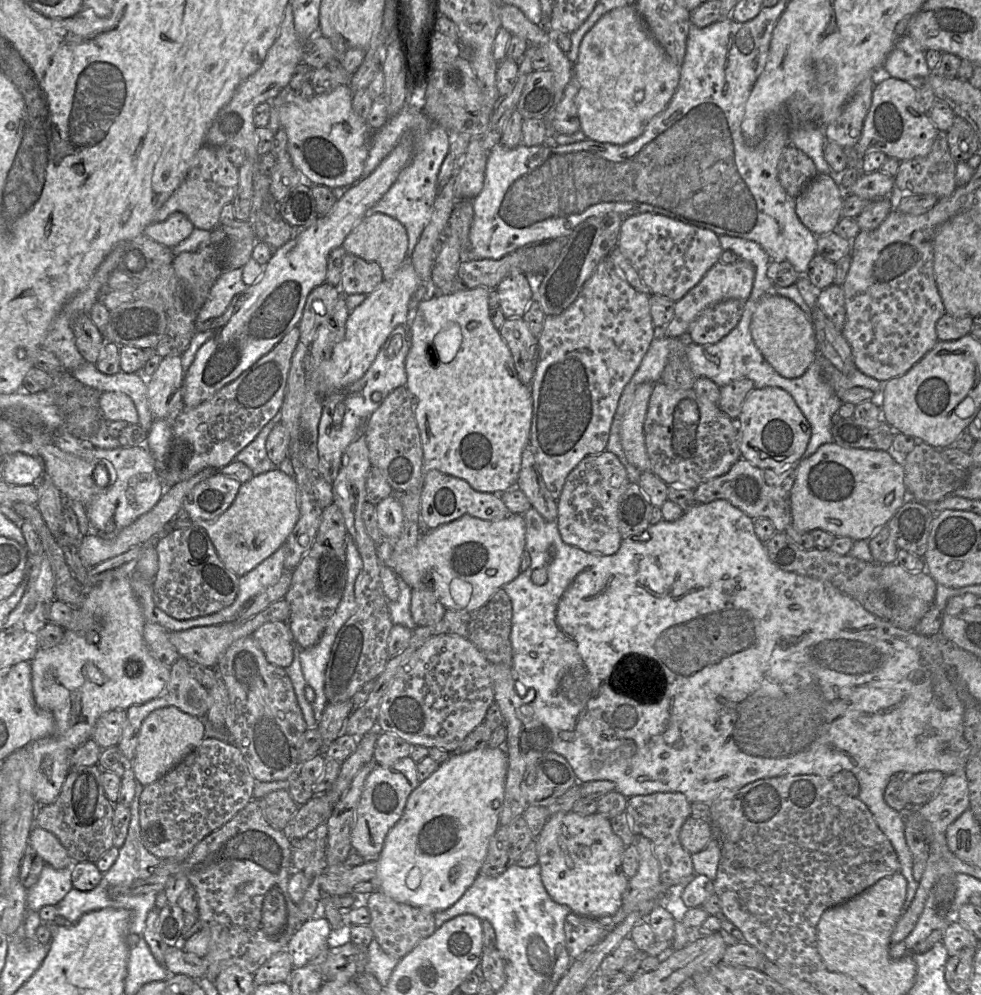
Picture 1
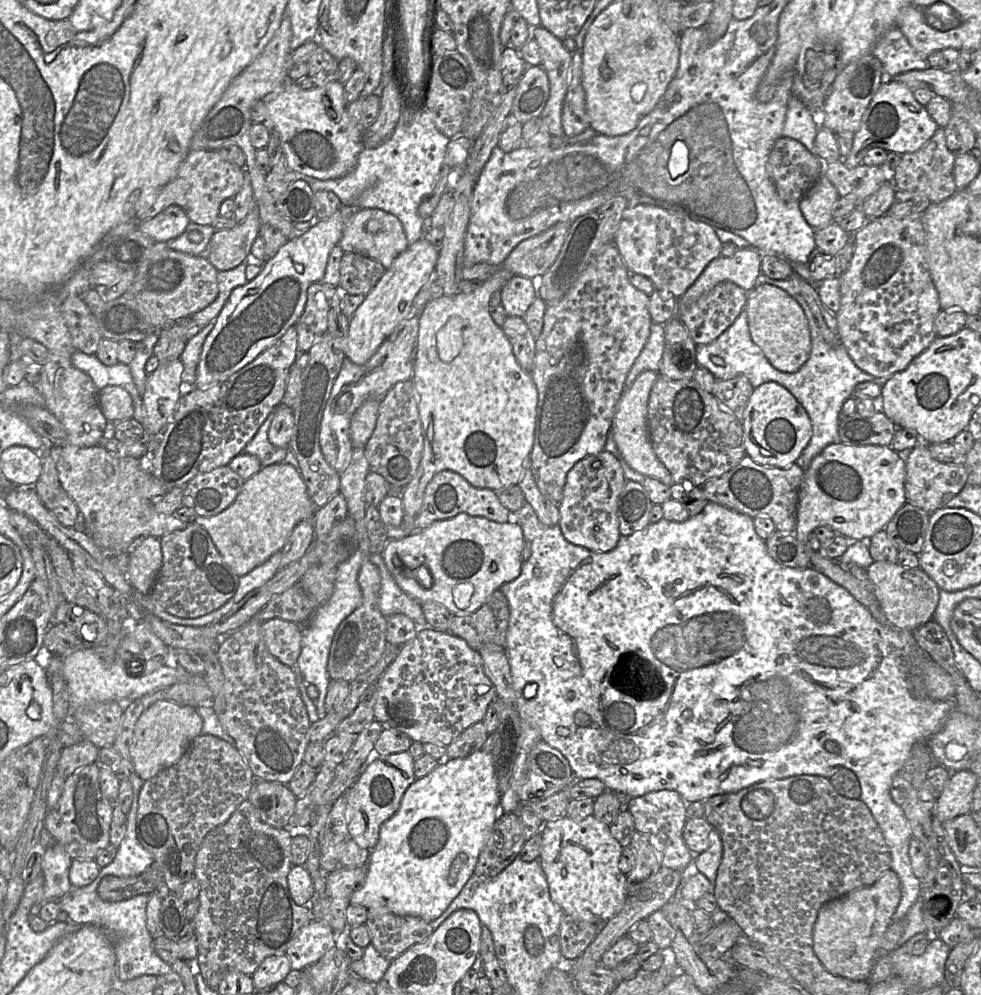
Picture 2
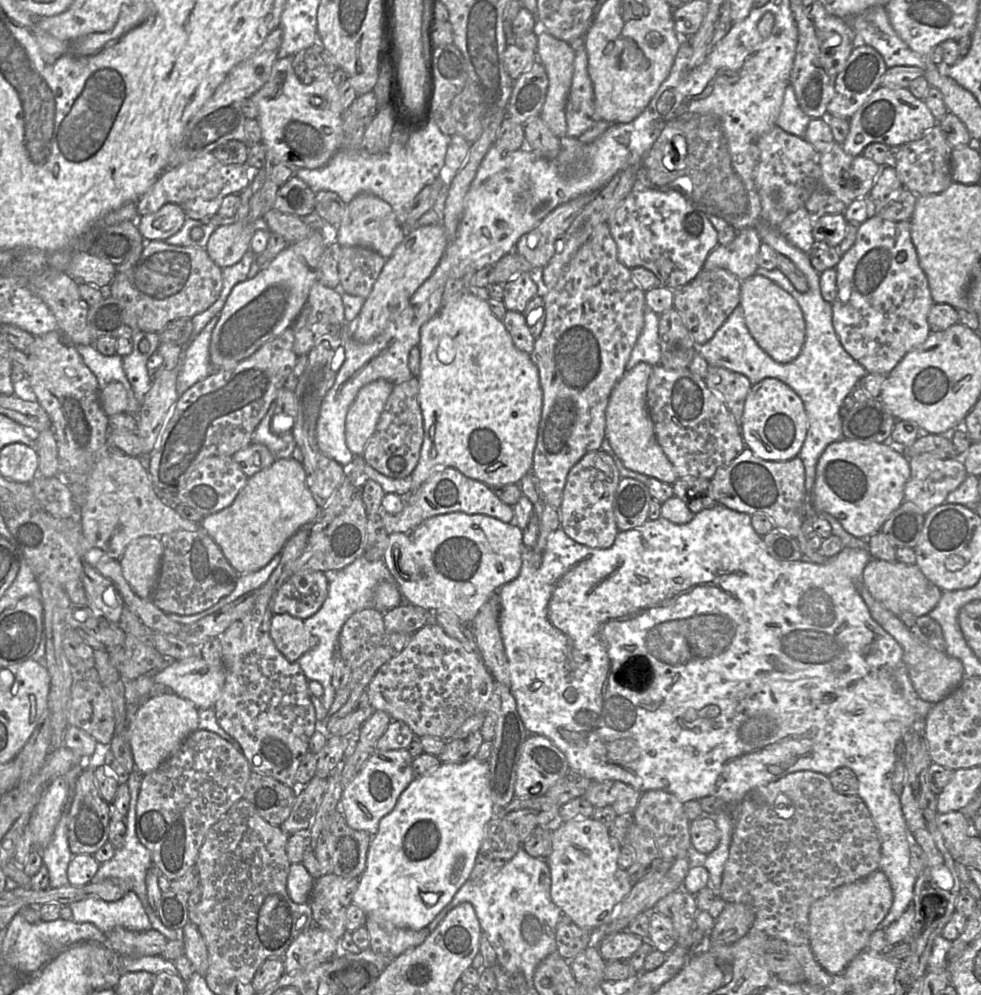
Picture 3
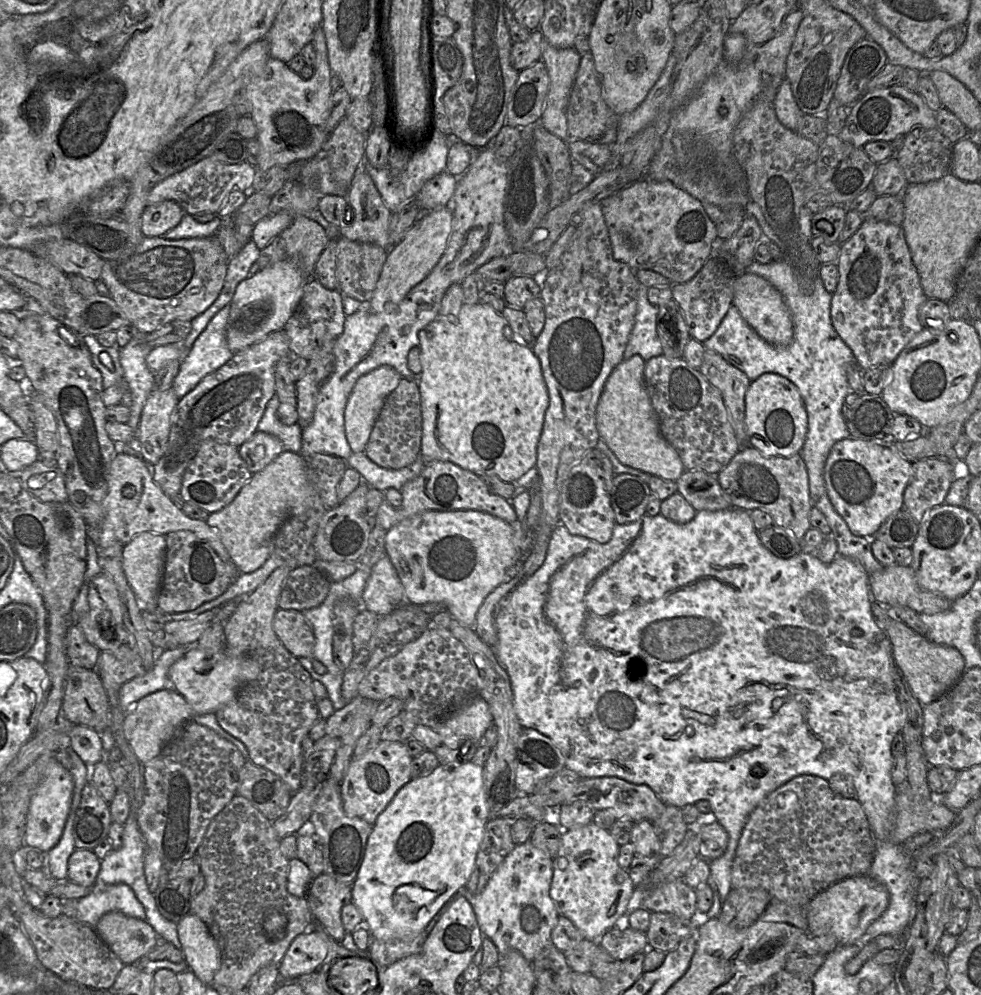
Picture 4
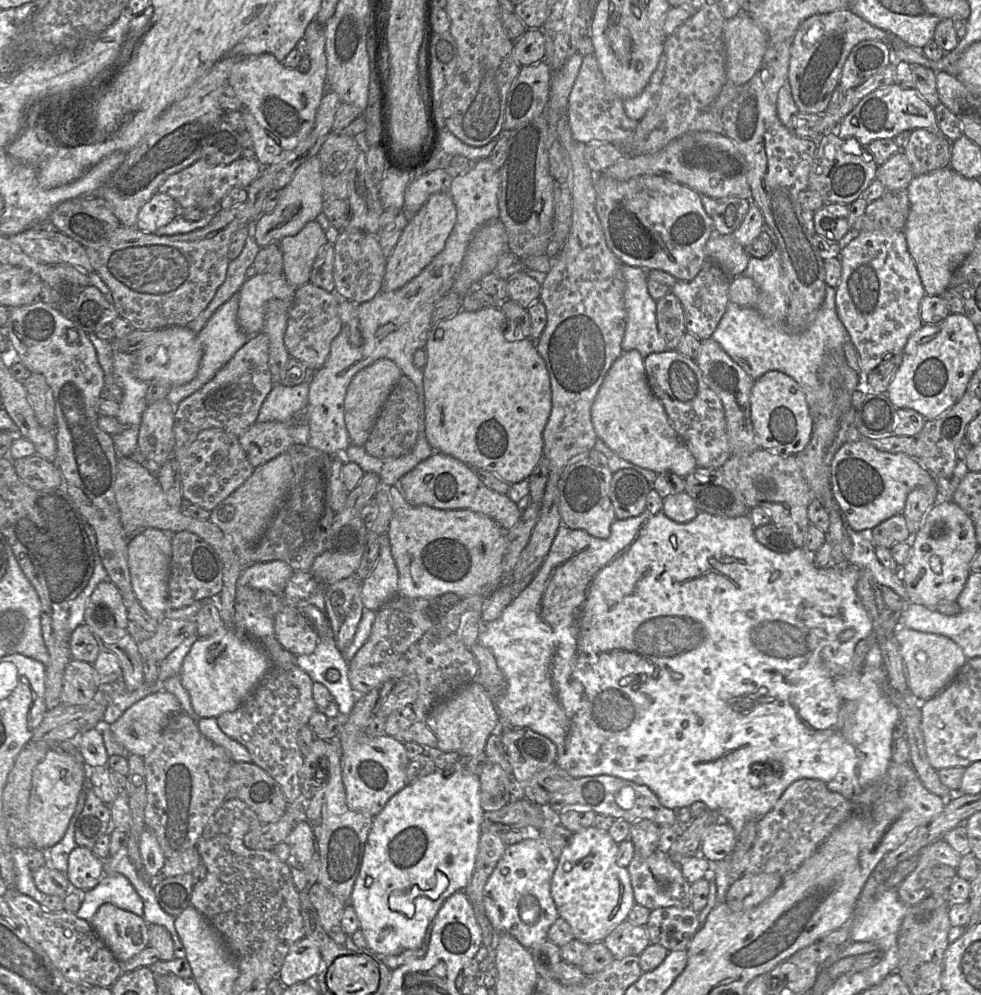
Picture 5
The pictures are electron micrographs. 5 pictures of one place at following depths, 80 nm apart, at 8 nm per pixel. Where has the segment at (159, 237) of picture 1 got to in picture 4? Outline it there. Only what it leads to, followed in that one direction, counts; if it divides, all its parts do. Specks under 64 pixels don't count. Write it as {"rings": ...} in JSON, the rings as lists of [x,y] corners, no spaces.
{"rings":[[[172,200],[148,205],[141,217],[142,234],[145,237],[162,237],[180,223],[184,214],[184,210]]]}

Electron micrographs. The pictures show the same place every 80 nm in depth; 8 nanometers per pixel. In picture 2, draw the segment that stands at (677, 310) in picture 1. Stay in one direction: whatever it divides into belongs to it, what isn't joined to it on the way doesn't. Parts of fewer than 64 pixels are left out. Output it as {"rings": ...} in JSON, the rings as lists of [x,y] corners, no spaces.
{"rings":[[[753,247],[738,248],[731,257],[718,256],[706,266],[696,281],[678,298],[678,310],[695,302],[722,281],[731,281],[749,292],[761,273],[761,254]]]}

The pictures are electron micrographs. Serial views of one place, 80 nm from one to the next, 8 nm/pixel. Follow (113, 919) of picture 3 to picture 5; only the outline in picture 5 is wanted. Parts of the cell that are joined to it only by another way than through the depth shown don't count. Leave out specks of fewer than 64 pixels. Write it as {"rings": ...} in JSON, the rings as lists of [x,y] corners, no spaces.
{"rings":[[[104,874],[99,883],[92,889],[82,893],[82,903],[75,913],[80,919],[91,922],[98,908],[105,903],[110,903],[122,910],[143,916],[143,900],[131,884],[122,874]]]}

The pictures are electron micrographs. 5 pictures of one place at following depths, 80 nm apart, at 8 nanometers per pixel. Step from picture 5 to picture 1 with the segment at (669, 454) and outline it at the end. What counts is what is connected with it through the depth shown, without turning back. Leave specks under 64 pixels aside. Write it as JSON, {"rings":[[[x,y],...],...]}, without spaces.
{"rings":[[[644,382],[636,388],[620,431],[621,444],[627,460],[641,472],[652,472],[645,445],[644,422],[654,384]]]}

